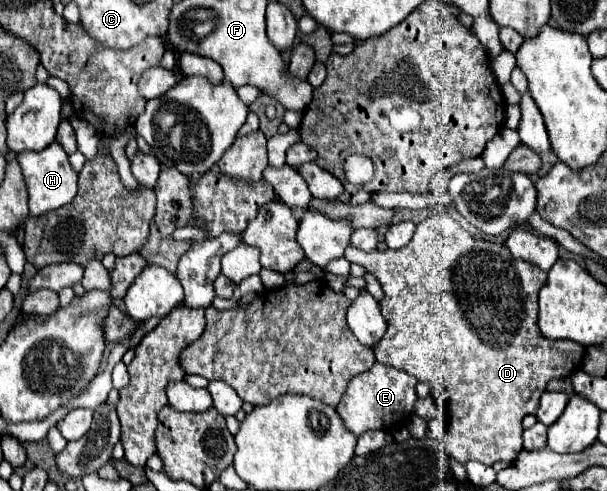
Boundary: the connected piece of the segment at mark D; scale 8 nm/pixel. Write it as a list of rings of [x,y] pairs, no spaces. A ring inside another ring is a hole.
[[[435,214],[435,216],[429,216],[423,222],[419,222],[417,228],[415,228],[413,240],[405,248],[385,250],[385,252],[379,252],[379,250],[363,252],[363,250],[355,248],[353,244],[349,244],[345,248],[345,252],[355,252],[353,260],[357,264],[365,266],[367,272],[377,278],[377,282],[381,284],[381,288],[385,292],[385,298],[381,302],[381,312],[383,312],[383,316],[385,316],[389,326],[387,326],[385,336],[381,338],[381,342],[375,346],[377,362],[393,366],[393,368],[401,368],[401,370],[413,374],[417,380],[427,382],[431,386],[435,398],[439,400],[439,404],[443,404],[447,408],[447,414],[449,414],[449,428],[447,428],[447,434],[445,434],[445,440],[443,440],[445,442],[445,450],[461,464],[465,464],[469,460],[481,460],[483,464],[489,464],[489,466],[493,466],[499,460],[513,462],[515,456],[523,448],[523,440],[521,440],[521,432],[523,432],[521,420],[523,420],[523,416],[525,414],[533,414],[537,410],[537,400],[545,392],[545,386],[547,386],[547,382],[551,378],[573,376],[581,368],[581,362],[583,362],[583,346],[581,344],[573,344],[573,340],[545,340],[541,336],[539,328],[537,328],[537,312],[539,312],[537,296],[539,296],[539,290],[547,282],[547,274],[541,272],[535,264],[531,264],[527,260],[513,258],[507,246],[471,236],[449,214]]]

